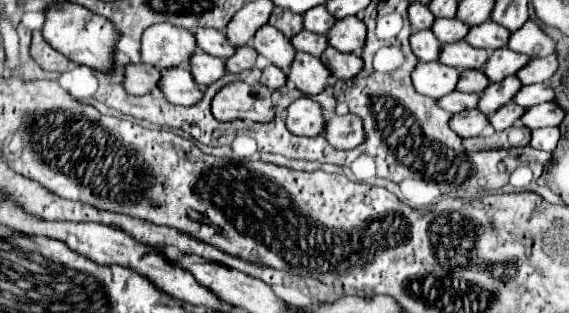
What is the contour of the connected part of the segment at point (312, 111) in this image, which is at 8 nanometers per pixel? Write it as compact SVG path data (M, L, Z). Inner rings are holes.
M300 97L288 107L286 125L288 125L288 131L294 135L316 137L324 133L326 119L322 115L322 107L312 97Z

